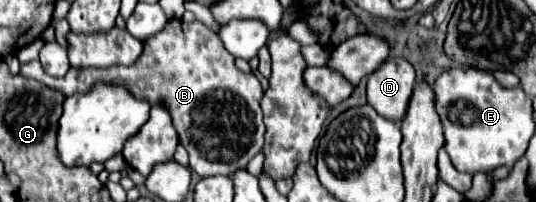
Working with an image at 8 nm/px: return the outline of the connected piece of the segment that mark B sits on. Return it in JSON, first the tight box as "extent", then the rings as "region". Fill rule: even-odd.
{"extent":[21,18,265,178],"region":[[[173,18],[159,34],[143,44],[143,54],[131,66],[71,68],[63,78],[51,78],[43,72],[39,60],[31,60],[21,66],[21,74],[65,96],[87,92],[95,82],[127,86],[137,98],[163,104],[167,112],[171,112],[179,140],[189,154],[189,168],[201,178],[215,174],[231,176],[235,170],[243,170],[253,156],[261,152],[265,136],[263,112],[259,106],[263,88],[255,74],[241,72],[219,36],[201,22]]]}

